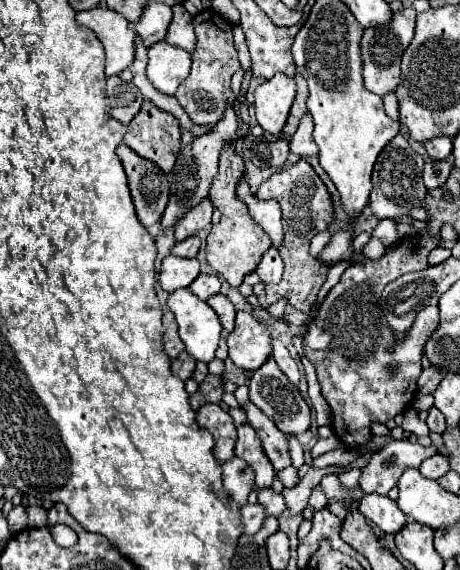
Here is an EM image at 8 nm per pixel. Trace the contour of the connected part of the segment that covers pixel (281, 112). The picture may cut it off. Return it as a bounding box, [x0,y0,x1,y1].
[255,73,295,133]

